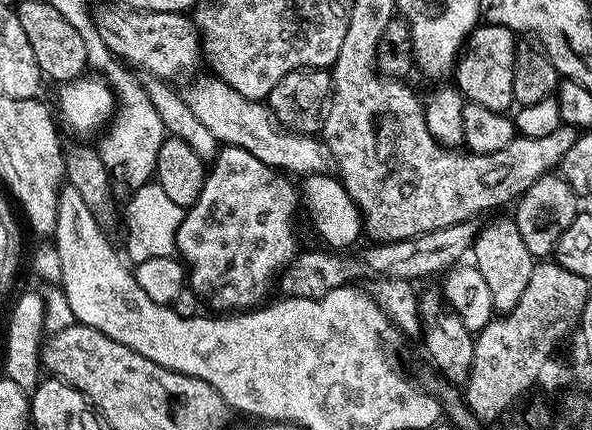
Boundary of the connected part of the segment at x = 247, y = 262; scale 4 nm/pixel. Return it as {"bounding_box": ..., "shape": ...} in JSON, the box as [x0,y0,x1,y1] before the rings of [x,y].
{"bounding_box":[175,146,301,312],"shape":[[[223,146],[218,154],[210,160],[207,179],[201,188],[201,196],[197,196],[197,200],[192,206],[186,207],[181,220],[181,228],[177,228],[177,244],[175,245],[178,257],[185,267],[186,281],[193,288],[193,292],[197,292],[197,296],[203,302],[204,307],[211,309],[212,306],[215,309],[212,311],[215,312],[242,312],[258,307],[268,297],[266,294],[270,292],[271,286],[273,290],[273,283],[283,273],[284,268],[295,259],[296,253],[300,249],[299,242],[295,239],[295,209],[298,206],[300,209],[301,194],[296,183],[294,186],[290,181],[294,182],[286,173],[276,170],[269,164],[261,164],[261,160],[257,160],[257,156],[252,156],[250,152],[245,152],[245,148]]]}

